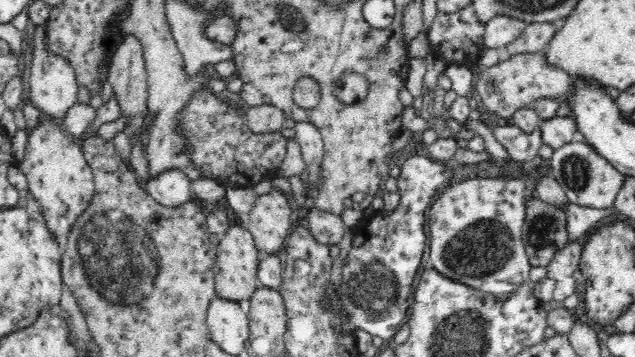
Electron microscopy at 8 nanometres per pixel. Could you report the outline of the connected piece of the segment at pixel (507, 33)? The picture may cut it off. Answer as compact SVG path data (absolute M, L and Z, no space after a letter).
M495 16L485 24L484 48L498 49L508 46L522 34L526 26L526 22L517 18Z

